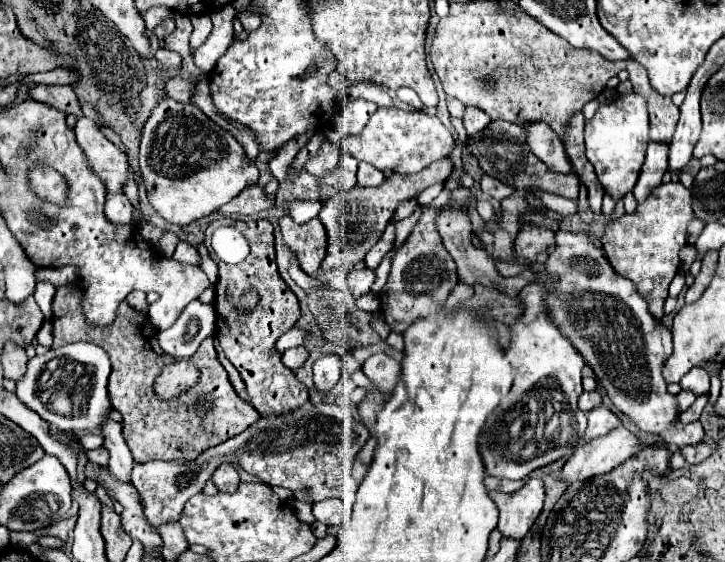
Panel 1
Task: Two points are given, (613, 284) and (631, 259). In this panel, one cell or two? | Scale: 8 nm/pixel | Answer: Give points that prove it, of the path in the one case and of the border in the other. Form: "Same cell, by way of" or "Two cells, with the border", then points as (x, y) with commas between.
Two cells, with the border (607, 258), (616, 273), (636, 284), (638, 293), (646, 300), (652, 317), (656, 321), (661, 322)

